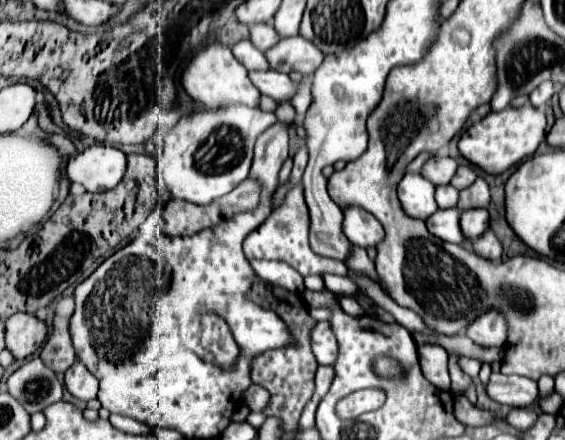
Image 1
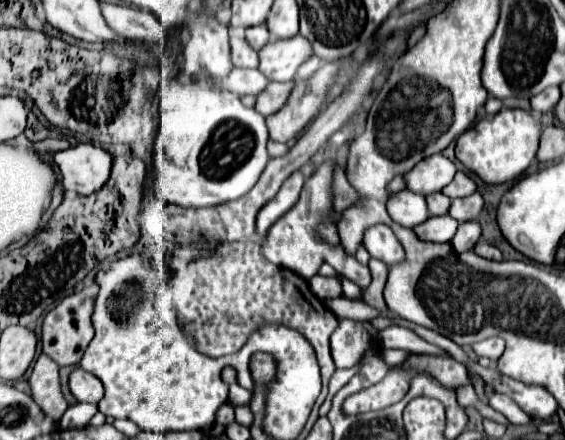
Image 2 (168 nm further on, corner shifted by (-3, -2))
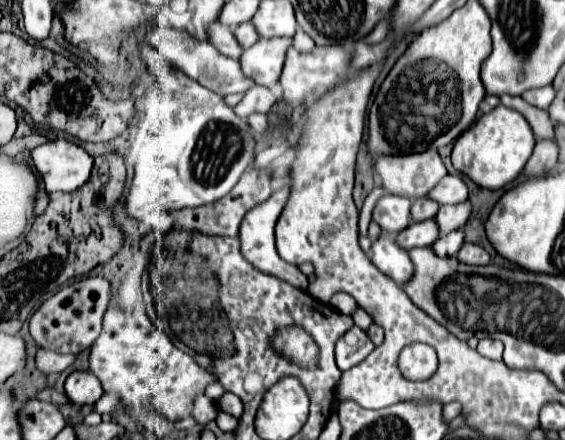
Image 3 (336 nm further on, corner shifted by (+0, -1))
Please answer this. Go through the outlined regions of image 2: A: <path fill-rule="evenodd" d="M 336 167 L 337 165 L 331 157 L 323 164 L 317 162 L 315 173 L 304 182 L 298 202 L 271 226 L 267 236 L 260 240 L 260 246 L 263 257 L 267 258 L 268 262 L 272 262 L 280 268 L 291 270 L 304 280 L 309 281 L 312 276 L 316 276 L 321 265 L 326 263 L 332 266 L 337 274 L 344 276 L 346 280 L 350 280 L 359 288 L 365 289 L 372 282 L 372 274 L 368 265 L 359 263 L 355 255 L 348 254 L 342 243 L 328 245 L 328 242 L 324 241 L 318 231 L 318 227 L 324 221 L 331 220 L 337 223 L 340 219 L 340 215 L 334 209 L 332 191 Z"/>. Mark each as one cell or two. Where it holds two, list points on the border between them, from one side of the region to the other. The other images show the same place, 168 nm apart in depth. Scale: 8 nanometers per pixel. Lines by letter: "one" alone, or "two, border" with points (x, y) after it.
A: one

